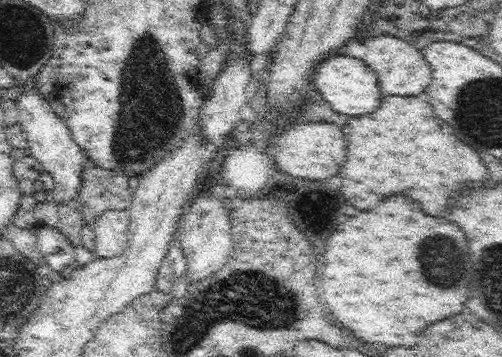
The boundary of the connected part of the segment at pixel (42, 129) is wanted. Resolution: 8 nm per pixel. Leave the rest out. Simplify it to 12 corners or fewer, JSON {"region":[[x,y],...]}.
{"region":[[36,92],[18,98],[49,199],[72,204],[88,167],[62,118]]}

